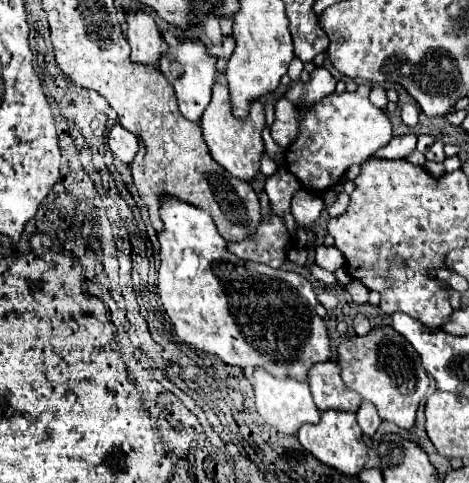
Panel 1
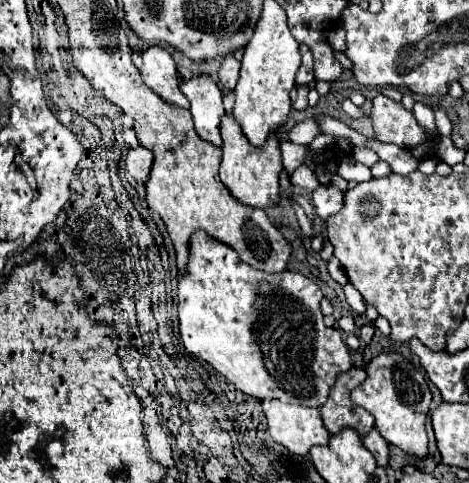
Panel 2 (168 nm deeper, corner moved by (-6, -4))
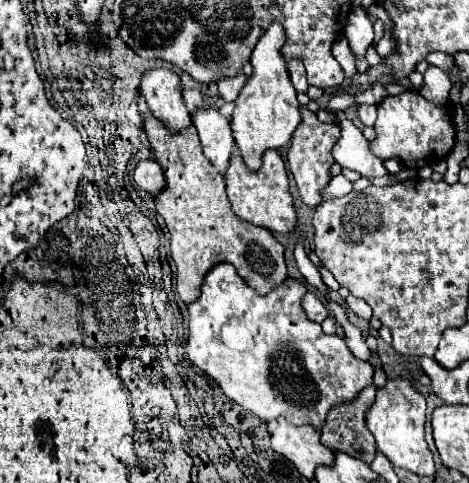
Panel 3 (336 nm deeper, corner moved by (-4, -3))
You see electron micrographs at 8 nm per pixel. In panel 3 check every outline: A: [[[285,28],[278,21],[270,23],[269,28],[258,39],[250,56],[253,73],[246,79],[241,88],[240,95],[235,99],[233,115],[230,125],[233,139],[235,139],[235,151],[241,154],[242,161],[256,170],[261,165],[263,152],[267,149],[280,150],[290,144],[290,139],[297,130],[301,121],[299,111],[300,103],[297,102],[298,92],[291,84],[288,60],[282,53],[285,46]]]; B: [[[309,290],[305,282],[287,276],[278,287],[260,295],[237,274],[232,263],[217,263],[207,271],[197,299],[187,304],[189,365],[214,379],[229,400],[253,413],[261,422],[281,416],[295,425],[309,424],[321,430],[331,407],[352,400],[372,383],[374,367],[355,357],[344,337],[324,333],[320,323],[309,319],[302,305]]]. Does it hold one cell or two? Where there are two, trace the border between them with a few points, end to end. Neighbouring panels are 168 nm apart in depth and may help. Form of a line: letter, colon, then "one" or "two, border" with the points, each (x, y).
A: one
B: one

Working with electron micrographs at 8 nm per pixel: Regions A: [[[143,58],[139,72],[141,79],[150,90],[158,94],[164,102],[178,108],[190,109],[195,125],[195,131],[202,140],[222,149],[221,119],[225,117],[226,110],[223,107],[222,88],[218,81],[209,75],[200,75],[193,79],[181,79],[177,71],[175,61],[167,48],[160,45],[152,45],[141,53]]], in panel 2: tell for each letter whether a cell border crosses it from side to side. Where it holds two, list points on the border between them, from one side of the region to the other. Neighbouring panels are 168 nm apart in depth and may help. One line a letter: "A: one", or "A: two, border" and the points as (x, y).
A: two, border (182, 79), (180, 81), (180, 90), (190, 108)

